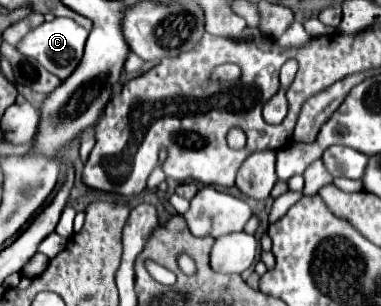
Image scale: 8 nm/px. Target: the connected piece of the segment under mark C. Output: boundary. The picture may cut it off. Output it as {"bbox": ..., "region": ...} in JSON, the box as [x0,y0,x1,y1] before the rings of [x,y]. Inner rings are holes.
{"bbox":[16,17,88,79],"region":[[[56,17],[52,21],[42,23],[40,27],[32,29],[18,45],[16,49],[26,55],[26,57],[34,57],[42,67],[46,67],[50,73],[54,73],[58,79],[68,79],[68,75],[74,73],[74,69],[78,67],[82,53],[84,53],[84,43],[86,43],[88,31],[84,27],[80,27],[74,19],[70,17]]]}

